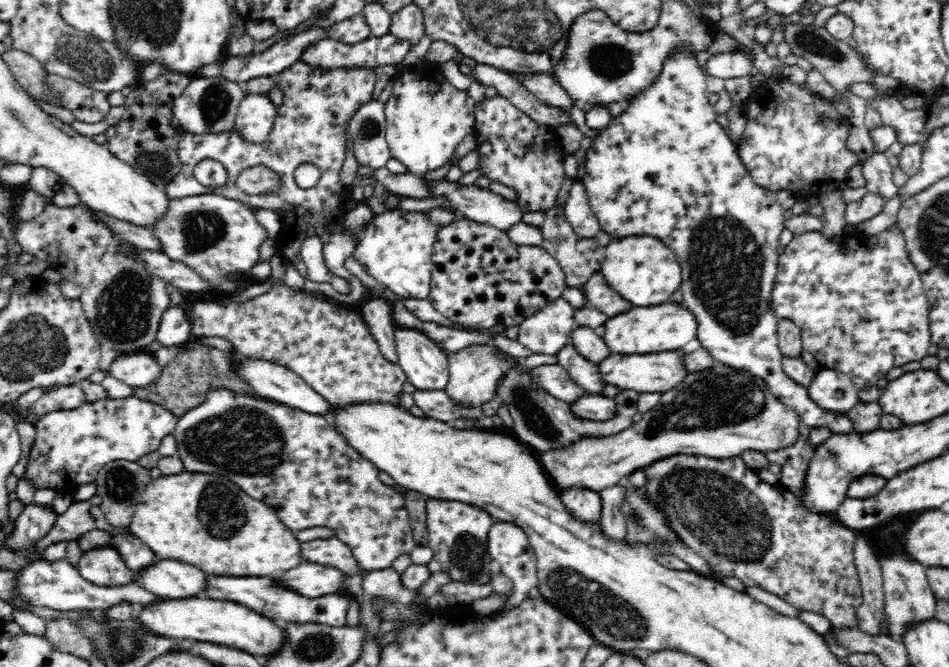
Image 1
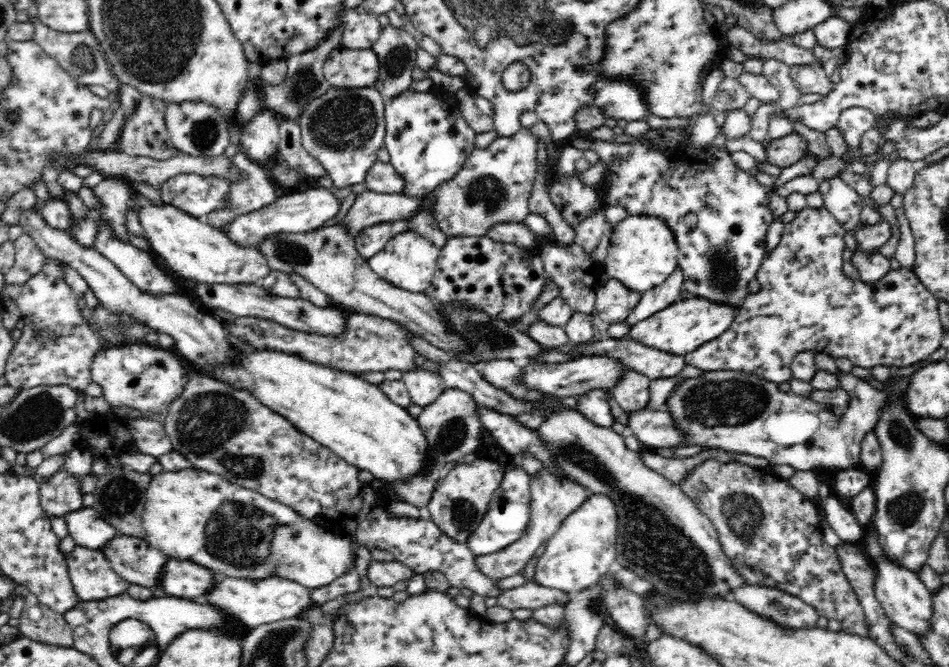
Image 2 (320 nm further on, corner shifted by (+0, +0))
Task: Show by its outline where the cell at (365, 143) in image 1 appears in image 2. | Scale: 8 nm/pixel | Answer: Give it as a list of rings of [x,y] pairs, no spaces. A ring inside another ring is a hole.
[[[376,87],[366,88],[336,88],[310,100],[304,106],[297,119],[300,125],[300,138],[304,149],[311,157],[316,158],[324,167],[337,189],[362,185],[368,175],[368,168],[376,162],[376,152],[384,144],[385,134],[385,101]]]

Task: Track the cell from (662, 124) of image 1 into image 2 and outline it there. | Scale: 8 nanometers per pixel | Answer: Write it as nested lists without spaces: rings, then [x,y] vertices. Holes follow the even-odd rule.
[[[577,132],[576,134],[570,136],[565,143],[566,145],[575,146],[582,150],[590,149],[598,153],[599,160],[603,160],[610,164],[613,162],[612,172],[604,178],[606,182],[606,201],[607,206],[622,206],[628,209],[630,215],[648,215],[656,216],[664,221],[674,232],[674,237],[676,237],[676,243],[679,249],[679,259],[678,267],[682,269],[684,286],[686,290],[696,294],[696,297],[707,298],[712,302],[725,302],[726,304],[737,306],[740,308],[740,304],[747,297],[748,294],[748,282],[750,280],[756,279],[756,272],[760,268],[762,259],[764,259],[764,254],[766,254],[766,234],[768,232],[768,226],[775,222],[776,218],[769,208],[769,199],[771,195],[771,190],[766,188],[766,186],[761,186],[760,182],[756,181],[756,177],[752,177],[750,174],[743,172],[742,169],[734,165],[732,154],[729,151],[722,151],[716,148],[716,146],[710,145],[709,147],[696,147],[690,143],[688,136],[684,137],[678,146],[674,148],[667,148],[663,151],[658,151],[654,147],[650,147],[648,143],[636,142],[636,144],[626,144],[625,146],[616,145],[604,145],[599,139],[591,138],[589,135],[582,135],[582,133]]]

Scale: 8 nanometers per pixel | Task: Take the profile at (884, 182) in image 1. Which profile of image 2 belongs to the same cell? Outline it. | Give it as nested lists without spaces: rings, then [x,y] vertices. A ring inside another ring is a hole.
[[[850,106],[840,112],[836,124],[837,128],[843,134],[845,142],[848,142],[853,150],[858,151],[860,148],[860,138],[864,132],[872,129],[874,117],[867,108],[860,108],[859,106]]]

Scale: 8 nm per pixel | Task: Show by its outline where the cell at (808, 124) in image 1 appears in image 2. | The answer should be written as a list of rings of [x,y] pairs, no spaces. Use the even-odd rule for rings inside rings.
[[[793,130],[782,138],[772,140],[765,150],[770,166],[786,168],[804,157],[804,137]]]

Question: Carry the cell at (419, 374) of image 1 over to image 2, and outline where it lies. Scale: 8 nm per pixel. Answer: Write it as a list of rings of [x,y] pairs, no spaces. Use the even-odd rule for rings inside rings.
[[[418,368],[402,373],[401,380],[404,381],[408,389],[412,404],[424,408],[432,404],[443,393],[440,384],[438,384],[440,382],[438,376],[438,373]]]

